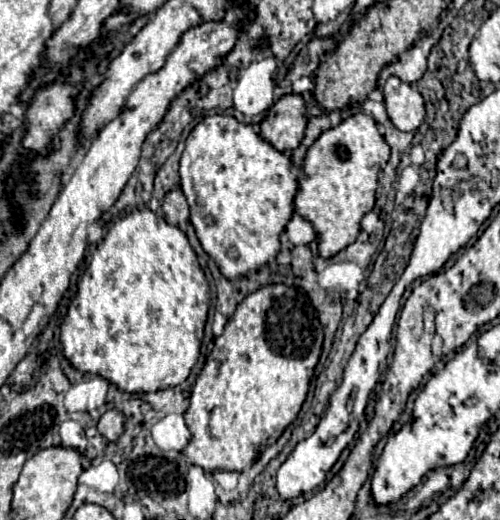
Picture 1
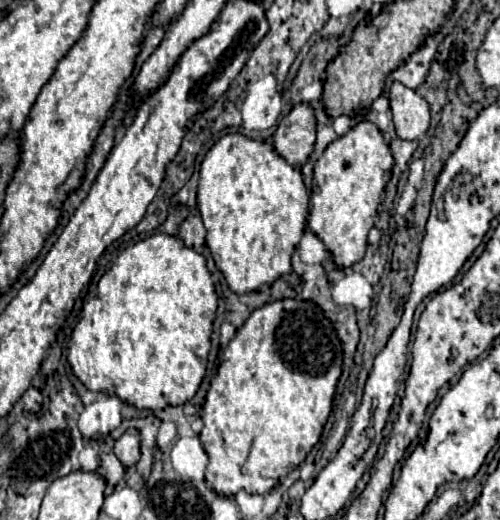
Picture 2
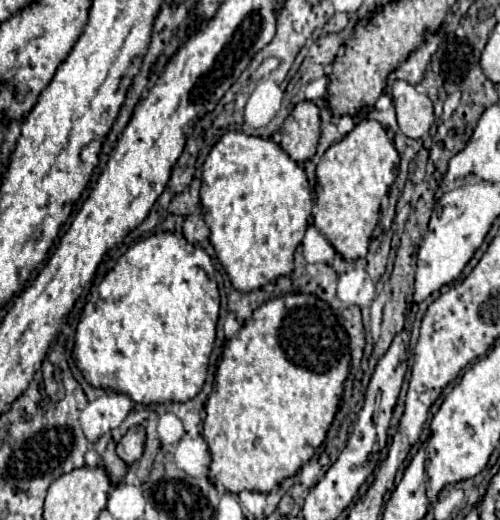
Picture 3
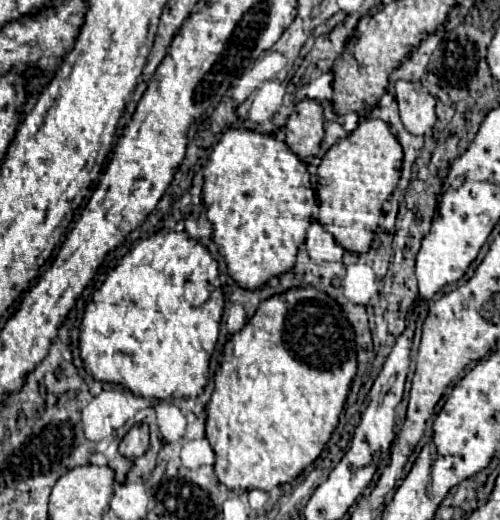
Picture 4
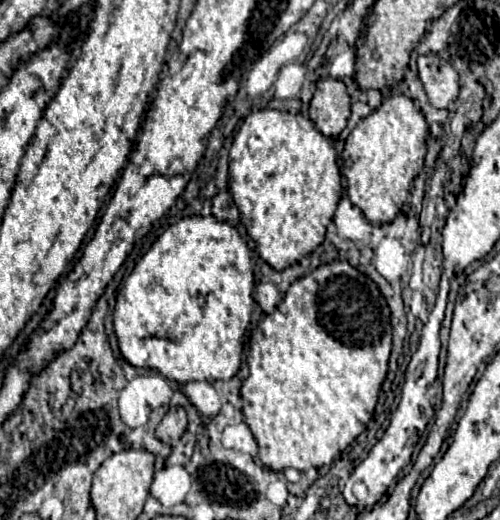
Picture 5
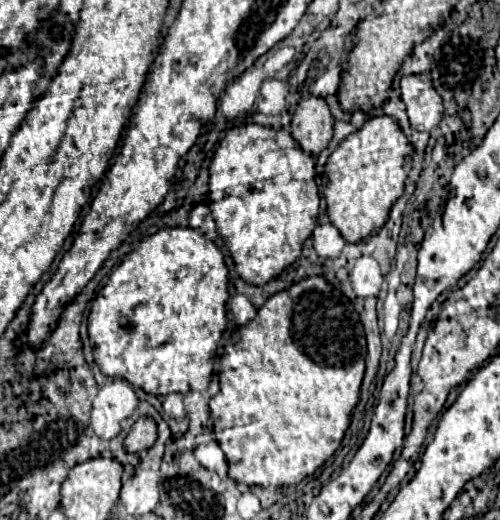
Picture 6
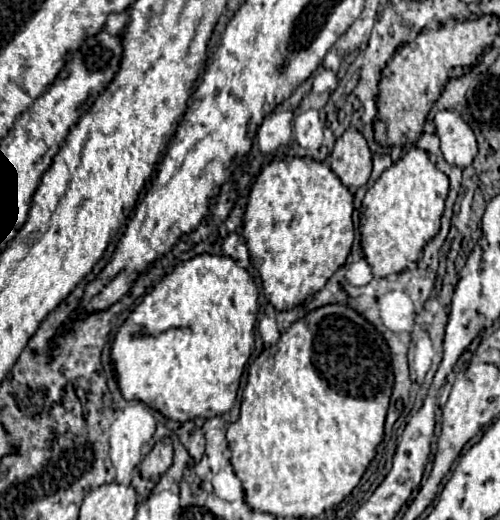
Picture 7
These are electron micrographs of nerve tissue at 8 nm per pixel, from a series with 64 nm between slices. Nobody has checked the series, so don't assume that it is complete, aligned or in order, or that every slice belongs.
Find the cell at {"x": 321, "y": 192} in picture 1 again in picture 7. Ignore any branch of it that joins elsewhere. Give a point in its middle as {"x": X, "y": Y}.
{"x": 404, "y": 207}

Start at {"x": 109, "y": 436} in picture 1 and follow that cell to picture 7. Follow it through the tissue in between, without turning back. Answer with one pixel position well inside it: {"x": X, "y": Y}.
{"x": 159, "y": 459}

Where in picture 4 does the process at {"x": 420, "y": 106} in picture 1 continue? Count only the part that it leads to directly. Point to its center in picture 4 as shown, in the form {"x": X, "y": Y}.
{"x": 418, "y": 110}

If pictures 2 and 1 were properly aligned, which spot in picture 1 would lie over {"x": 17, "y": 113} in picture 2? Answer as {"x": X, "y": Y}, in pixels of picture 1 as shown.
{"x": 3, "y": 91}

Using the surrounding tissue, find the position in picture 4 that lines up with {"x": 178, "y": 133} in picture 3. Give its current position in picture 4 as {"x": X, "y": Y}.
{"x": 178, "y": 133}

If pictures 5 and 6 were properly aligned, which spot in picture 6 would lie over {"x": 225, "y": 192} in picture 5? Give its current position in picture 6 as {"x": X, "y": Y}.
{"x": 201, "y": 207}

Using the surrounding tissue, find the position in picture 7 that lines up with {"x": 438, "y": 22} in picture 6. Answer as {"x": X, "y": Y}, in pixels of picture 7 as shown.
{"x": 470, "y": 62}

